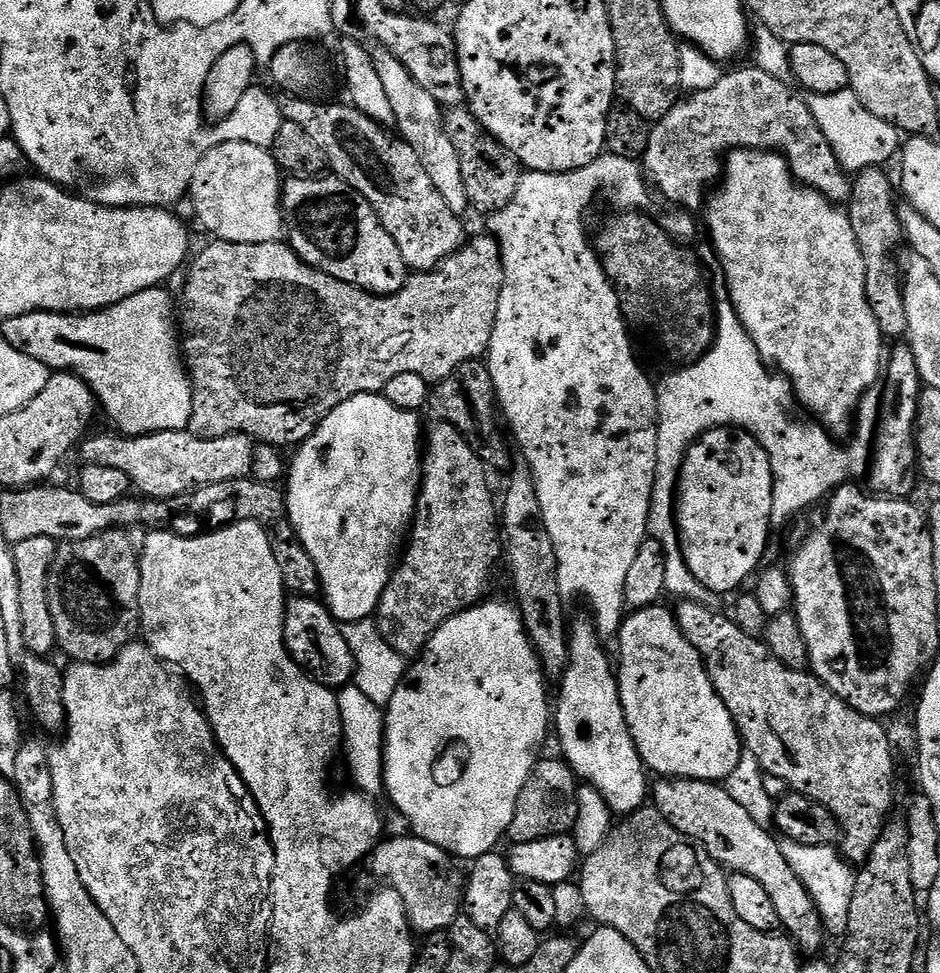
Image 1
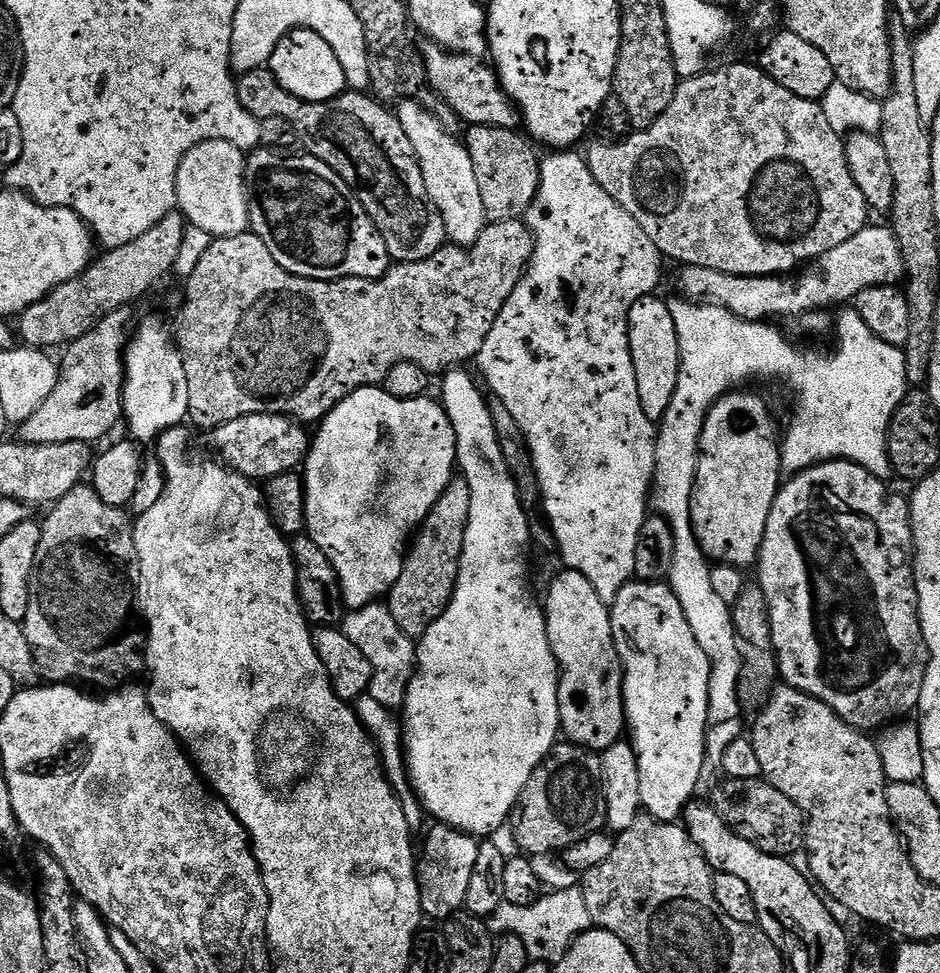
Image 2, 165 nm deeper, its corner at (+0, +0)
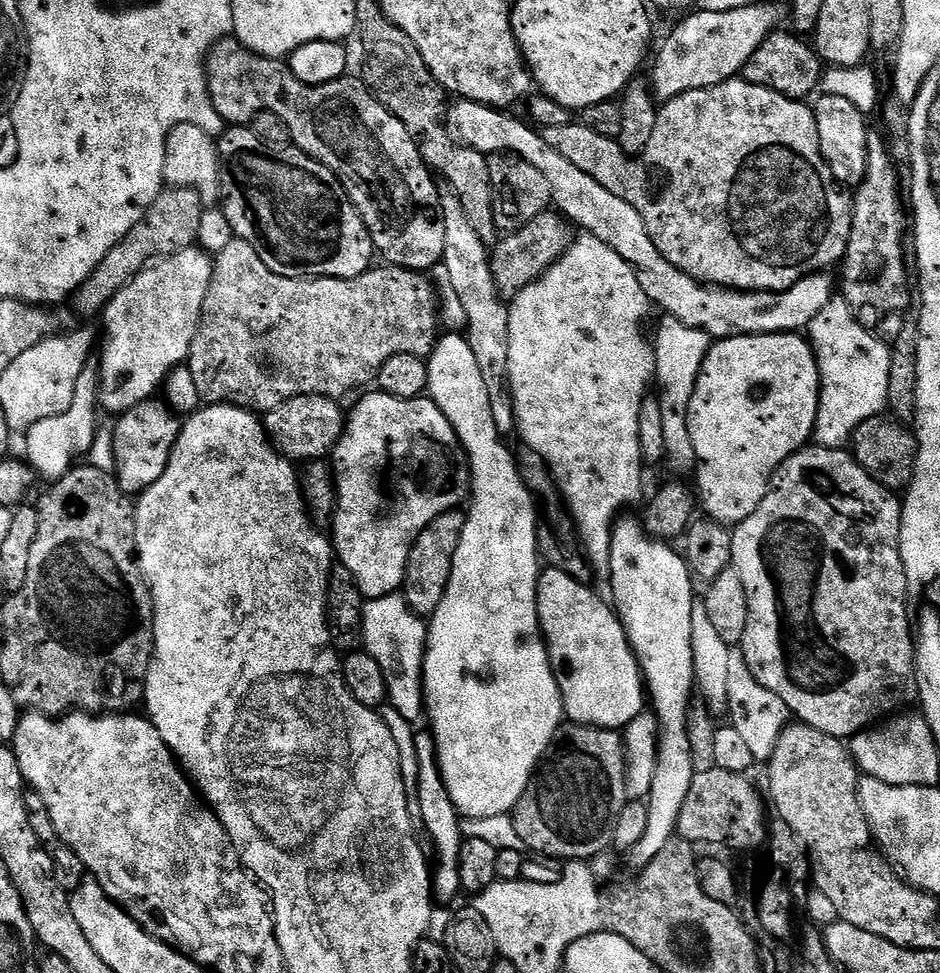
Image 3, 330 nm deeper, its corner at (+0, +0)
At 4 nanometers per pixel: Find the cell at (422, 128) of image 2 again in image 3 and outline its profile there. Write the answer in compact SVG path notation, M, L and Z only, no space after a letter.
M449 203L444 210L444 221L446 222L446 250L444 251L443 267L448 267L448 280L464 307L464 320L468 323L466 339L470 342L470 350L474 350L474 359L478 361L478 370L482 370L482 380L486 382L486 390L490 394L490 410L494 410L494 422L502 434L515 433L516 410L512 405L512 393L508 391L508 359L510 358L510 346L508 345L508 310L509 305L500 301L501 285L498 283L494 264L488 261L489 245L478 234L478 230L472 224L467 213L460 207L459 203Z

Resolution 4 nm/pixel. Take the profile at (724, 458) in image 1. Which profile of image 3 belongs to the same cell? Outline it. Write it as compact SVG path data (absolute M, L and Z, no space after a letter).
M775 332L774 334L758 334L757 336L728 336L725 340L716 340L708 351L708 357L700 368L700 377L696 379L696 389L692 401L688 403L688 430L690 448L694 453L695 491L699 503L706 511L707 519L716 520L725 526L735 526L748 520L750 514L758 510L758 506L766 498L769 488L773 487L774 477L781 464L789 460L794 453L800 451L813 439L816 431L816 419L820 413L820 367L816 361L816 352L803 335L795 332Z

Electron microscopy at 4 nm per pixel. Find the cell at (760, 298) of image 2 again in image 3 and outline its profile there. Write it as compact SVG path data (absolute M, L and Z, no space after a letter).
M460 98L451 109L450 120L454 125L455 135L467 147L477 148L485 154L513 152L525 160L525 165L542 170L552 187L552 204L558 209L559 215L573 225L576 223L587 235L606 242L606 246L622 254L622 258L626 258L626 262L636 269L642 290L646 290L649 301L655 307L657 304L661 308L661 313L673 316L686 326L702 330L710 338L725 340L728 336L799 333L807 329L816 315L834 299L832 280L827 271L803 276L797 284L781 292L738 292L735 288L717 288L714 284L703 284L701 280L696 280L671 264L660 253L658 246L654 246L648 236L646 222L629 202L610 194L606 186L594 182L590 174L578 170L574 162L562 158L562 154L548 145L535 127L527 123L524 125L522 121L508 115L512 114Z

